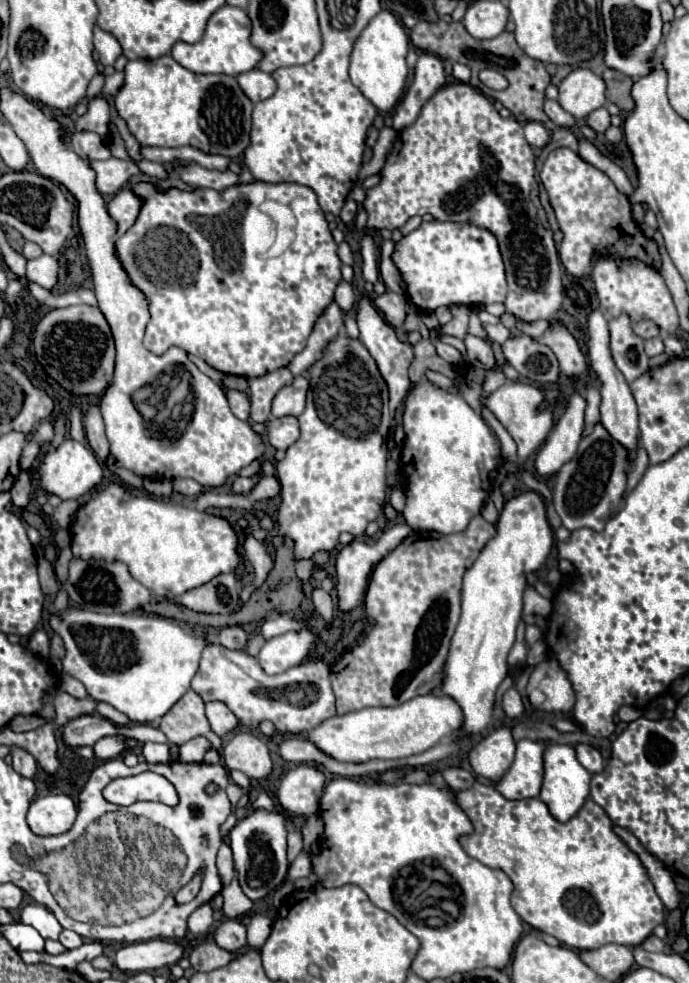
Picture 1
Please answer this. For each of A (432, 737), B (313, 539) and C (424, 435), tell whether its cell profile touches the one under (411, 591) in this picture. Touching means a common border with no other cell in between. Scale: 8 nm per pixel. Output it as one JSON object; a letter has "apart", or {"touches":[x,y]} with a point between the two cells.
{"A":{"touches":[386,706]},"B":"apart","C":{"touches":[447,533]}}

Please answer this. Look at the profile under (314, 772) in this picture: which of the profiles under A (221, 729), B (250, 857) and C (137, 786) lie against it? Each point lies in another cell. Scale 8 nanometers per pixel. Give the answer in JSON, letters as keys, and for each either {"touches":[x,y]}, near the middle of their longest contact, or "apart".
{"A":"apart","B":{"touches":[284,811]},"C":"apart"}

